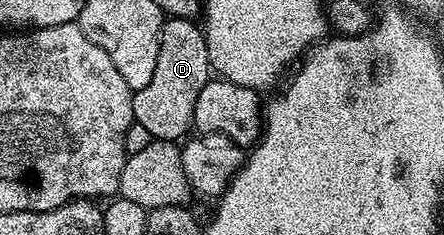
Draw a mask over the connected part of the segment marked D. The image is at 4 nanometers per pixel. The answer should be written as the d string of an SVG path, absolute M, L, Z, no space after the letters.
M176 16L163 23L160 54L156 54L156 70L152 70L148 86L134 93L134 123L145 126L148 134L152 134L156 140L178 142L187 135L186 131L194 128L196 100L200 98L205 84L212 79L206 34L194 23L193 19L184 16Z

